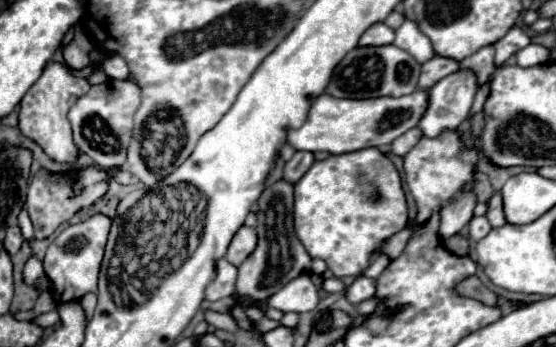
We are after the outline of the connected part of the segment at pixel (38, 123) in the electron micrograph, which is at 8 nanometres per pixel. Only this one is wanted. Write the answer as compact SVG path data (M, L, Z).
M51 61L43 75L35 81L35 85L25 93L25 97L21 99L21 113L19 113L19 129L23 131L23 135L31 137L33 141L37 141L43 151L53 157L59 163L75 163L77 159L77 145L73 143L73 135L71 135L71 125L67 119L67 113L71 109L71 105L85 95L85 91L89 91L89 81L87 79L77 79L73 77L65 65Z

